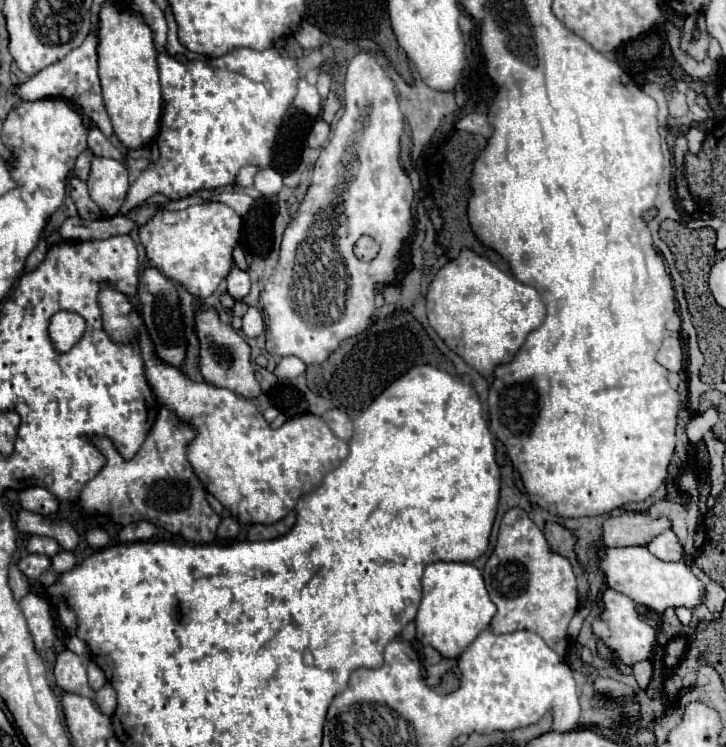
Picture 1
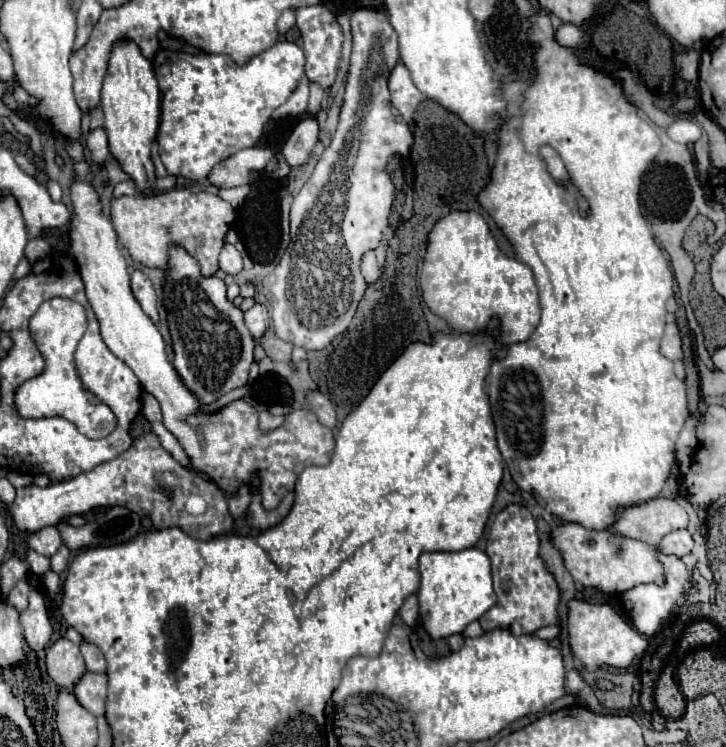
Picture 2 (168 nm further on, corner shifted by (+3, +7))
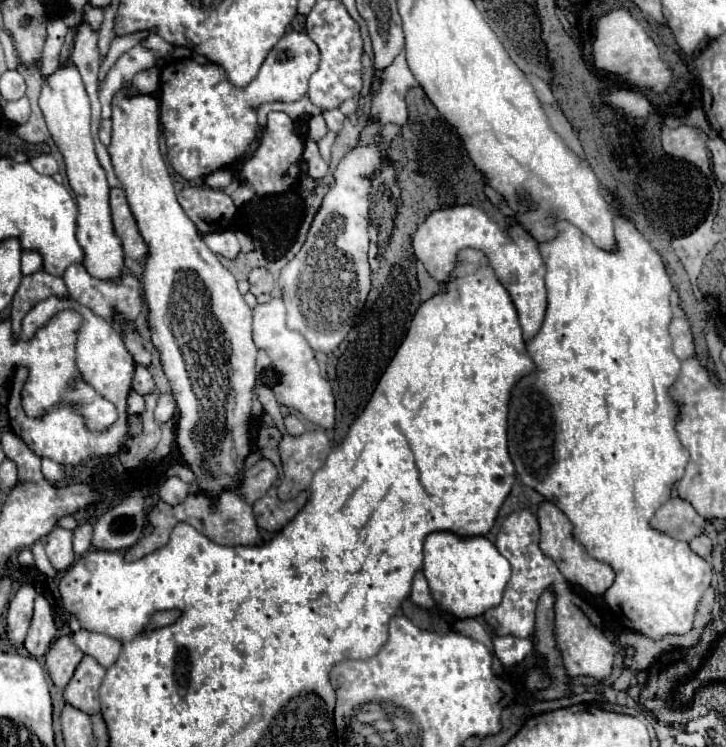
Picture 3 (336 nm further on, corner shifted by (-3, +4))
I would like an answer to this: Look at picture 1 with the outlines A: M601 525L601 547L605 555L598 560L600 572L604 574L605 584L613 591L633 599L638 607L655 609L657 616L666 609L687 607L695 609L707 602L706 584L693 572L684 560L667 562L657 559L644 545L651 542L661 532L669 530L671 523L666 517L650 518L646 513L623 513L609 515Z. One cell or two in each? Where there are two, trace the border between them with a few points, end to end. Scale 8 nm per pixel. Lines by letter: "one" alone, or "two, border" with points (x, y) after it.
A: two, border (643, 546), (629, 545), (603, 548)

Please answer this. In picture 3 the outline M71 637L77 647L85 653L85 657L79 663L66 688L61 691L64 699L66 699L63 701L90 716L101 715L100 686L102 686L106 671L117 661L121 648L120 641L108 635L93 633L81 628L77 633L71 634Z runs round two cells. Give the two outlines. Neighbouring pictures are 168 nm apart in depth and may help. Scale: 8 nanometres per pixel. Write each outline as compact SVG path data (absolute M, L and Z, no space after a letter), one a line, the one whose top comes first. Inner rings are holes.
M81 628L77 633L71 634L71 637L85 655L92 657L104 669L108 670L117 661L121 648L117 639Z
M85 655L72 679L61 691L66 699L63 700L64 703L70 704L90 716L101 715L99 692L106 671L107 669L101 667L96 660Z

